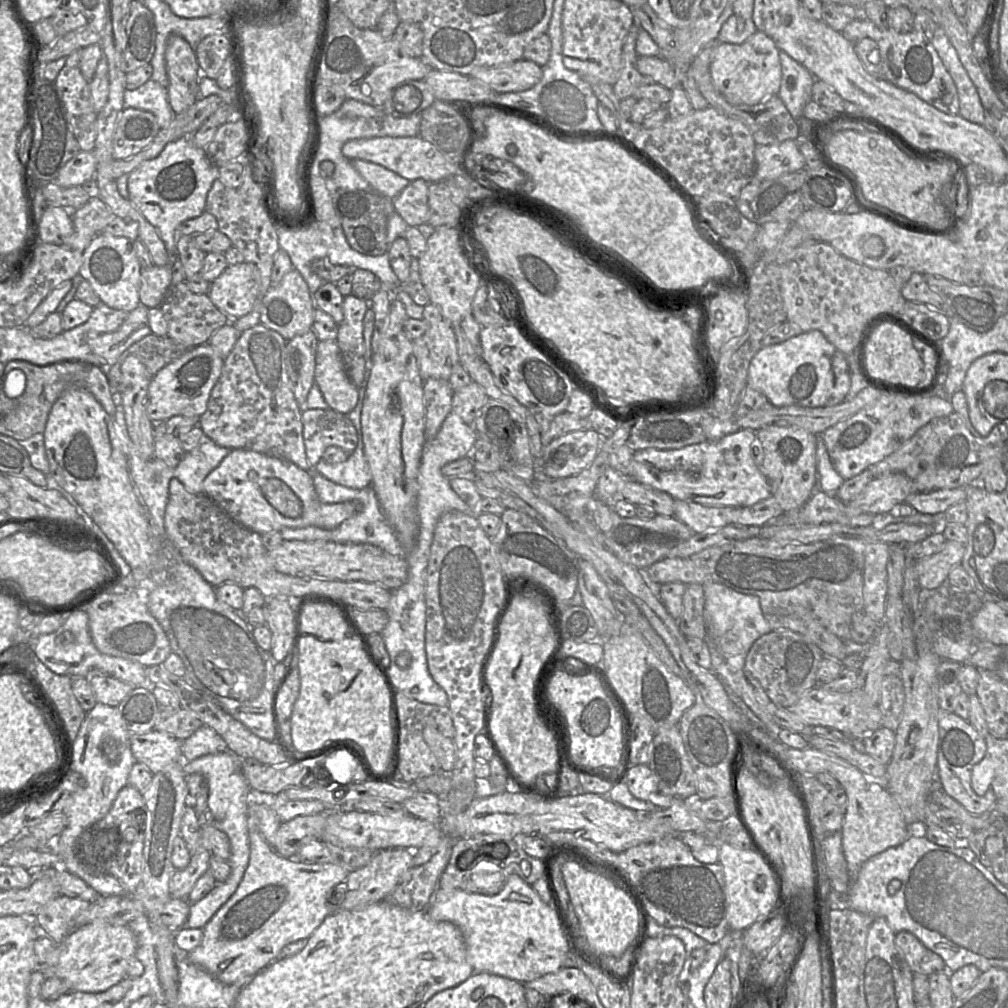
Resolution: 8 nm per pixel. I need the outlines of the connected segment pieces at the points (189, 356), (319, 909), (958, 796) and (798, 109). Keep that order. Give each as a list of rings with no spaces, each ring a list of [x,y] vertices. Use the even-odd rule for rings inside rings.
[[[208,344],[190,349],[172,361],[151,379],[148,387],[146,412],[154,423],[163,423],[173,416],[200,417],[207,408],[214,385],[221,376],[224,359]]]
[[[254,804],[248,807],[250,857],[248,866],[236,891],[202,928],[203,938],[198,947],[188,954],[189,960],[212,975],[217,981],[244,987],[254,976],[268,967],[288,944],[308,939],[334,911],[333,891],[352,870],[339,864],[304,863],[279,855],[259,830]]]
[[[941,711],[939,718],[939,742],[937,748],[937,778],[942,790],[960,803],[969,813],[985,813],[996,803],[992,790],[985,795],[977,795],[971,787],[972,768],[986,753],[984,737],[968,722],[953,712]]]
[[[780,51],[779,57],[782,81],[777,96],[784,102],[792,117],[798,120],[811,100],[812,87],[816,79],[787,53]]]

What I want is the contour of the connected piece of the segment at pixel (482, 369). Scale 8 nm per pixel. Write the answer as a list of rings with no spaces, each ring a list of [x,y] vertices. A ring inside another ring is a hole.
[[[467,314],[462,320],[451,325],[457,339],[459,364],[467,371],[472,382],[480,385],[489,398],[507,403],[526,417],[528,409],[495,384],[491,370],[481,356],[482,327],[472,314]]]

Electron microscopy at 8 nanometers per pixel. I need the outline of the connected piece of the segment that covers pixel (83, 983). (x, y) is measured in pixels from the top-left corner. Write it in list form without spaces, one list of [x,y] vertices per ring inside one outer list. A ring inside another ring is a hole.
[[[94,922],[73,929],[68,936],[57,946],[54,952],[54,963],[51,964],[44,976],[55,976],[65,982],[69,991],[86,993],[104,992],[122,981],[128,972],[128,966],[133,957],[136,957],[137,941],[134,933],[128,926],[116,926],[106,922]]]

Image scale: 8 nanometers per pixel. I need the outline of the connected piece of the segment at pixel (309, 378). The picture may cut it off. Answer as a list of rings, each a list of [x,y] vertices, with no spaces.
[[[313,330],[287,341],[286,366],[291,389],[302,411],[310,389],[315,384],[315,358],[319,340]]]

